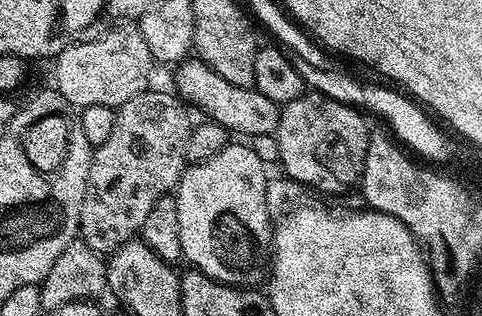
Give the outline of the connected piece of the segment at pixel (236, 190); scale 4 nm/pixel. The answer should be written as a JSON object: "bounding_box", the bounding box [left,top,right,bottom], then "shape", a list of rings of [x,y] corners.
{"bounding_box":[174,142,274,288],"shape":[[[229,142],[227,147],[214,153],[214,157],[185,167],[184,174],[174,188],[174,198],[178,205],[178,233],[183,258],[189,259],[192,262],[189,264],[195,270],[214,281],[229,283],[231,287],[247,288],[256,285],[260,274],[261,279],[265,274],[274,234],[274,216],[270,210],[268,175],[264,172],[264,163],[259,153],[244,143],[247,142]]]}

